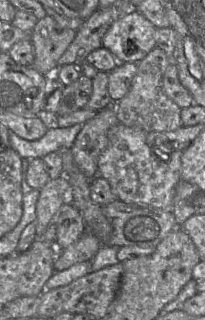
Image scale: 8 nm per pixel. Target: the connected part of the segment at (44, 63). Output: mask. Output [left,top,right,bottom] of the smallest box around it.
[30,16,76,77]

